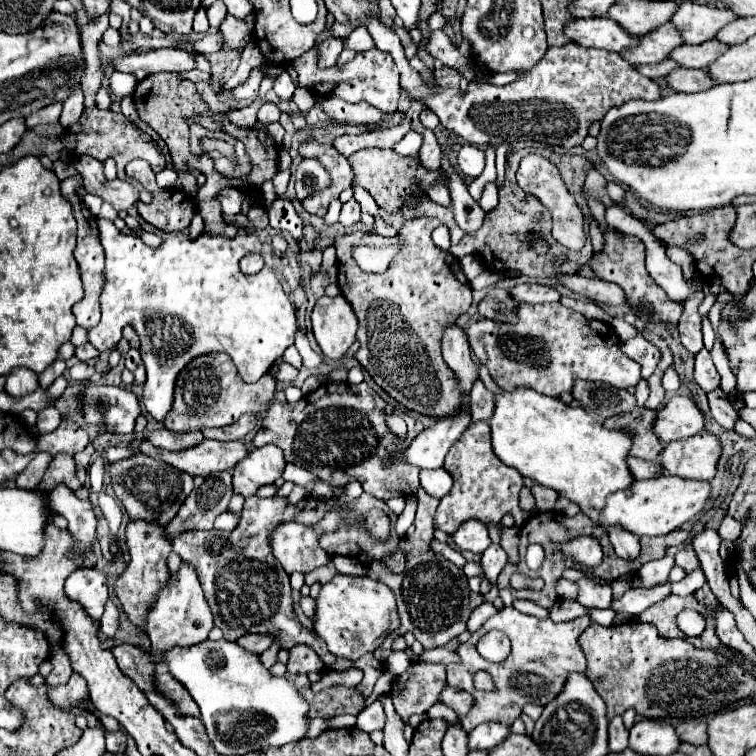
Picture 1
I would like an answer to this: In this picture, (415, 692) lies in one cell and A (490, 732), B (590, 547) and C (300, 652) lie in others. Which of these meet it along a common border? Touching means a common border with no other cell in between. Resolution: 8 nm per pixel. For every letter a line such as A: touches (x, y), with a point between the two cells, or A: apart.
A: apart
B: apart
C: apart

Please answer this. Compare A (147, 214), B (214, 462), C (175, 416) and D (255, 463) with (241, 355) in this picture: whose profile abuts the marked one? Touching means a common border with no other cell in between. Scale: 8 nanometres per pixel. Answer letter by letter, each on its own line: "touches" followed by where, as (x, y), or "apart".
A: touches (177, 232)
B: apart
C: touches (178, 374)
D: apart

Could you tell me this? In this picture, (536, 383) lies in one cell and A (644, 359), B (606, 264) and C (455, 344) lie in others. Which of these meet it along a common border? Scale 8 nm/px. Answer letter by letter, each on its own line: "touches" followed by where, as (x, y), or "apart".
A: touches (632, 359)
B: apart
C: touches (467, 340)

